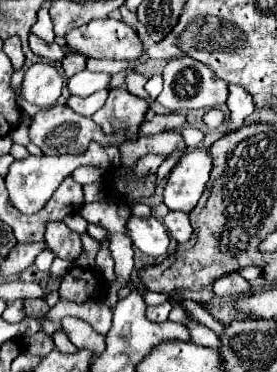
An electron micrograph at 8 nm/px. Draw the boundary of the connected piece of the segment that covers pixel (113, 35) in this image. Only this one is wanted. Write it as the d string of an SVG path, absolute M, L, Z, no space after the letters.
M101 18L73 28L65 36L69 48L89 58L135 60L143 52L139 36L121 20Z

